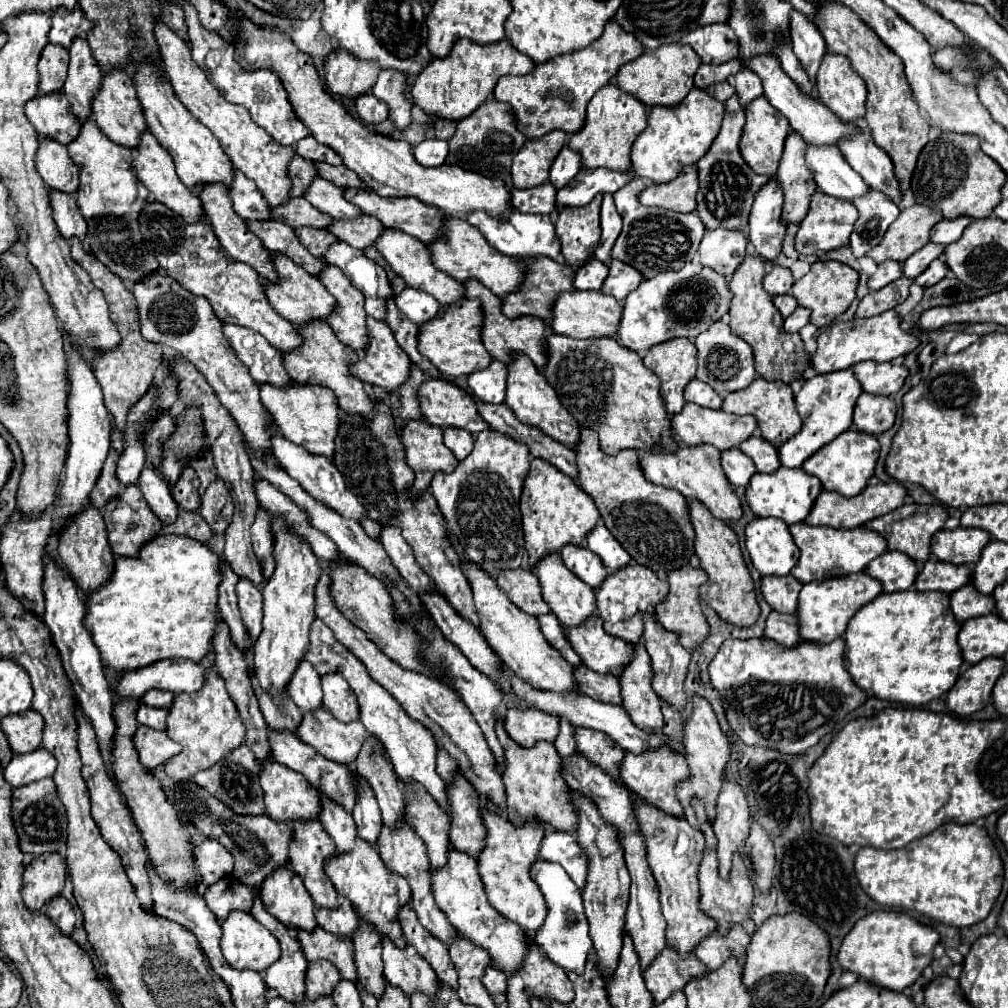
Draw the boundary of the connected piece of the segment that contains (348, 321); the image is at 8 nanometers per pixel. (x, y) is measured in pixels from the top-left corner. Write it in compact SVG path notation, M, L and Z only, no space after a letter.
M328 263L326 267L322 267L318 279L336 299L336 307L326 321L332 325L336 337L344 345L360 351L362 347L366 347L364 295L346 279L346 275L342 275L338 267L332 267Z

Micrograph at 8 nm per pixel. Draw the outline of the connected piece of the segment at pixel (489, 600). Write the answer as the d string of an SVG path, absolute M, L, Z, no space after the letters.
M464 555L460 561L460 569L464 573L464 577L470 581L472 593L474 593L474 605L476 605L476 613L480 617L480 633L486 639L486 643L490 645L490 649L494 649L494 653L498 653L498 657L516 673L522 675L524 679L530 679L530 683L534 683L534 687L542 687L548 691L568 691L568 689L576 689L574 687L574 677L572 677L572 665L566 663L558 651L554 651L546 639L542 639L540 631L538 631L538 621L532 615L526 615L524 611L520 611L508 597L506 591L502 591L498 587L498 583L476 563L470 563Z

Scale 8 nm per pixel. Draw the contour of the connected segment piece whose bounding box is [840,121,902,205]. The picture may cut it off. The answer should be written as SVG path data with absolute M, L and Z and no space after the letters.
M858 121L858 127L862 127L862 135L858 135L858 139L846 139L846 143L842 143L840 147L842 155L846 157L850 167L860 173L868 187L884 193L896 205L900 205L902 191L898 179L894 177L892 159L872 141L872 135L864 121Z

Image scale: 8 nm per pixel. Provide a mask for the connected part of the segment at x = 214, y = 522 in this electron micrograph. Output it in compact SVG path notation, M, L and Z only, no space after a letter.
M216 479L202 495L200 513L216 535L224 535L226 527L232 521L232 511L234 511L234 505L232 505L230 493L226 485L220 479Z

